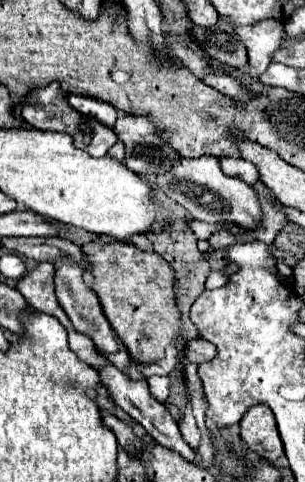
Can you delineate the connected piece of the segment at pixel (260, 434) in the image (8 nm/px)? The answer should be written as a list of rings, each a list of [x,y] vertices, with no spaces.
[[[266,404],[252,406],[240,420],[240,436],[252,452],[268,462],[284,456],[284,446],[276,428],[276,418]]]

